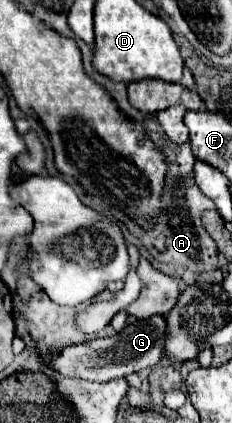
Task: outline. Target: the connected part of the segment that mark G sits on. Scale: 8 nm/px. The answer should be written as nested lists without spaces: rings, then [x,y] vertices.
[[[128,316],[124,330],[108,338],[94,338],[84,344],[66,346],[60,352],[54,352],[54,358],[48,362],[46,368],[68,378],[82,378],[92,382],[108,382],[120,376],[126,378],[128,374],[154,366],[164,358],[164,352],[162,352],[164,338],[166,338],[164,316],[152,316],[146,320],[136,320],[134,316]]]

